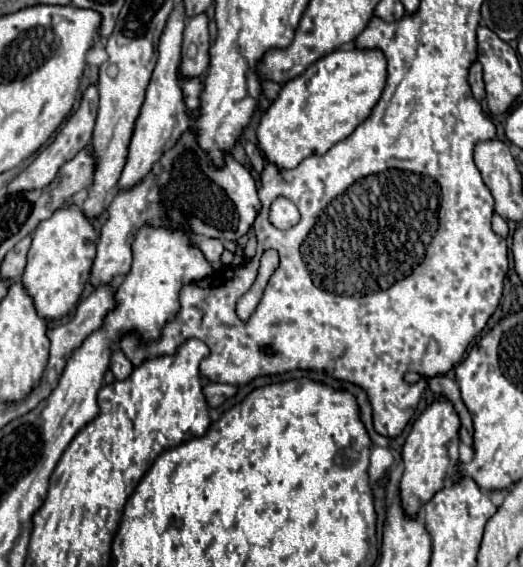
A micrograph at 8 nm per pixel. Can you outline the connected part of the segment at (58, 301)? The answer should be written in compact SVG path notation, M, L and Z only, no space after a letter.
M77 205L61 207L53 213L53 217L39 223L33 233L33 243L27 253L27 267L21 277L21 283L41 319L57 321L65 317L79 301L95 259L95 229L81 213Z

